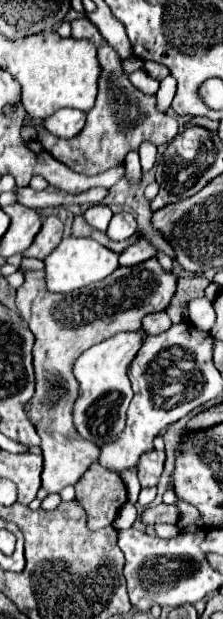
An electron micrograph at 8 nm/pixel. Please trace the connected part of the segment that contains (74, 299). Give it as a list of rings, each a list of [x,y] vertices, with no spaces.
[[[150,258],[144,260],[136,266],[130,268],[118,268],[114,270],[106,280],[102,282],[94,282],[86,288],[80,288],[76,292],[70,294],[52,294],[46,290],[44,286],[44,272],[26,272],[24,274],[24,284],[18,288],[16,292],[16,308],[20,312],[22,318],[26,318],[28,328],[32,330],[36,342],[34,342],[34,372],[36,372],[36,392],[30,400],[30,404],[26,404],[26,414],[30,416],[30,422],[36,426],[36,432],[40,436],[40,448],[42,448],[42,456],[44,456],[44,470],[42,470],[42,488],[48,494],[58,494],[62,492],[66,486],[72,486],[78,482],[78,478],[86,472],[86,468],[98,460],[100,450],[96,448],[96,444],[90,444],[88,440],[84,440],[72,422],[72,404],[78,398],[78,382],[72,374],[72,364],[76,362],[76,358],[88,350],[90,346],[118,334],[118,332],[126,332],[126,330],[140,330],[140,322],[146,314],[150,312],[160,312],[166,310],[166,306],[170,304],[176,286],[174,286],[174,274],[166,272],[158,260]]]

